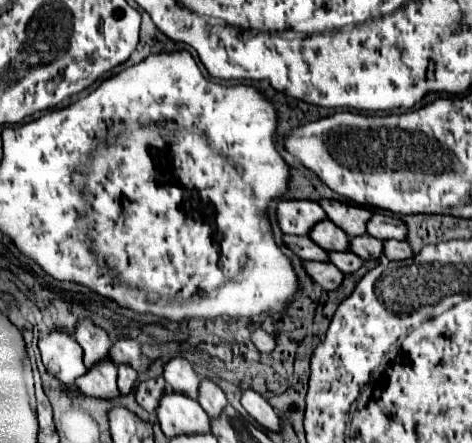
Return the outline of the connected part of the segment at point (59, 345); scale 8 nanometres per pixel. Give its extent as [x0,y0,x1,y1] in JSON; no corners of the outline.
[39,332,87,386]

